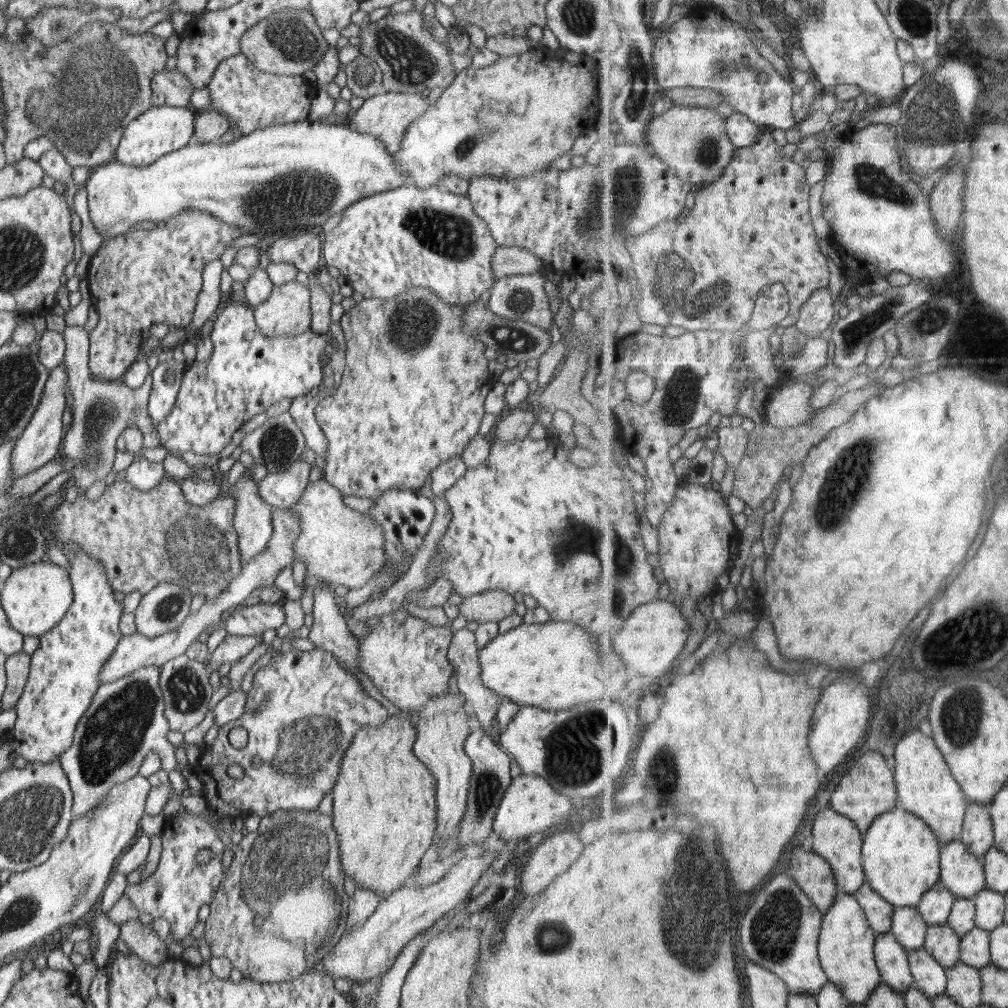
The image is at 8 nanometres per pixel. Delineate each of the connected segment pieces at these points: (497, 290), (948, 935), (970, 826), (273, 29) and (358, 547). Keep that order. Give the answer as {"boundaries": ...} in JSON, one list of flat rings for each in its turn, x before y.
{"boundaries":[[[538,272,530,275,503,276,492,285,487,307,502,318,529,322,534,326,540,326,541,330,549,333,553,316,552,310,550,310,550,299,544,290,546,281,547,279]],[[949,923,931,925,926,948,945,967,963,962,963,936]],[[973,802,967,814,963,842,978,856,988,855,997,847,995,820,990,805]],[[280,11,261,20,240,37,240,50,256,68,275,75,303,75,313,70,329,48,310,11]],[[325,479,309,482,303,495,292,505,299,518,299,533,293,540,293,558,306,564,308,576,328,582,331,586,356,588,372,579,387,562,384,552,384,529,368,514,348,508,343,494]]]}

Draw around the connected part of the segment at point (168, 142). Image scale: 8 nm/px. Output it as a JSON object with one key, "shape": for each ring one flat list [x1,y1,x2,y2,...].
{"shape":[[151,106,125,126,114,160,130,166,144,167,154,164,161,156,184,148,195,134,196,115,197,112,191,107]]}

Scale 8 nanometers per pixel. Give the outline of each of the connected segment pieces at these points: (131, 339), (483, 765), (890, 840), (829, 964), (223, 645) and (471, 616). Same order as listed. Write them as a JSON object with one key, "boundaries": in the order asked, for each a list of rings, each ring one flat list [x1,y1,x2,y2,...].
{"boundaries":[[[197,208,183,210,181,214,173,216,168,220,163,220,162,223,158,223,158,228,148,228,147,231,138,230,134,232,128,232,125,235,116,236,114,239,108,239,104,241,100,250,96,252,93,259,90,260,89,270,86,274,86,280,89,282,88,289,90,290,91,300,96,307,96,311,99,315,99,321,96,327,89,334,89,362,88,368,90,368,90,374,92,378,96,380,104,380,110,382,120,381,126,370,135,362,136,357,140,349,147,343,151,342,150,327,158,322,163,322,167,325,173,324,176,327,186,327,191,323,193,319,194,310,198,301,198,295,202,291,203,286,203,274,206,264,210,264,212,260,220,258,226,251,226,248,230,246,231,242,242,236,242,229,240,227,232,227,232,225,219,220,213,214,207,212,200,212]],[[484,728,471,732,465,742,465,753,471,758,473,777,470,778,468,789,467,808,463,819,459,822,460,832,456,840,460,846,466,848,481,844,493,832,493,822,498,805,504,791,510,784,510,756,503,752,491,736,486,736]],[[899,806,879,816,866,835,864,855,869,881,892,904,918,907,927,892,943,880,943,848,926,819]],[[841,893,836,904,826,912,820,952,831,980,854,1004,866,1004,876,989,886,982,877,961,879,932,872,926,867,910,854,893]],[[227,634,224,640,218,644,209,660,209,670,218,670,222,664,229,662,231,665,237,663,243,656,252,652,252,648,261,642,261,636,238,636]],[[488,590,478,594,463,597,462,603,458,606,459,614,462,614,468,621,476,620,478,623,486,621,500,622,503,618,515,612,514,597,504,590]]]}

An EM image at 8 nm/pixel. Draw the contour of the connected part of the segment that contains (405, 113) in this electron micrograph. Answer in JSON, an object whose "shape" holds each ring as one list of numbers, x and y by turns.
{"shape":[[381,91,370,98,365,99,363,106,350,114,351,123,348,125,359,133,369,134,384,143,388,154,393,155,399,148,408,125,415,121,430,106,427,94,400,93]]}

